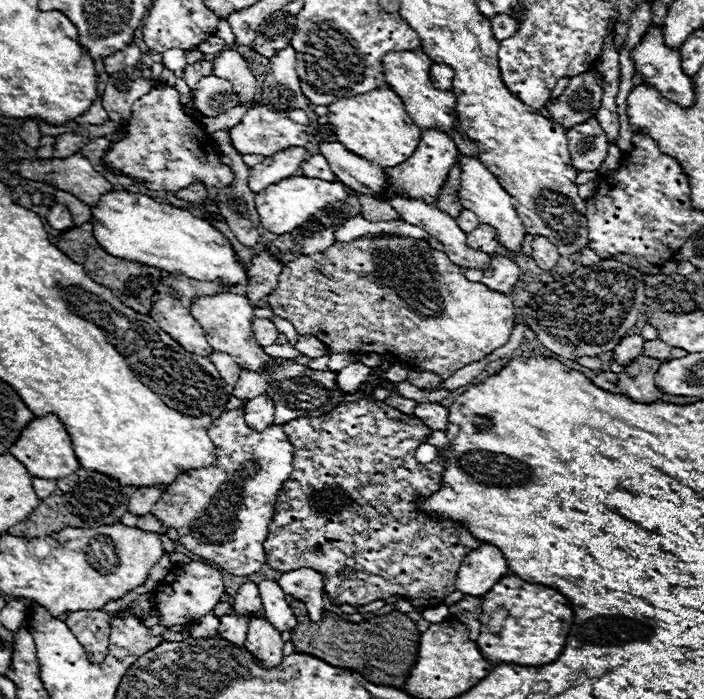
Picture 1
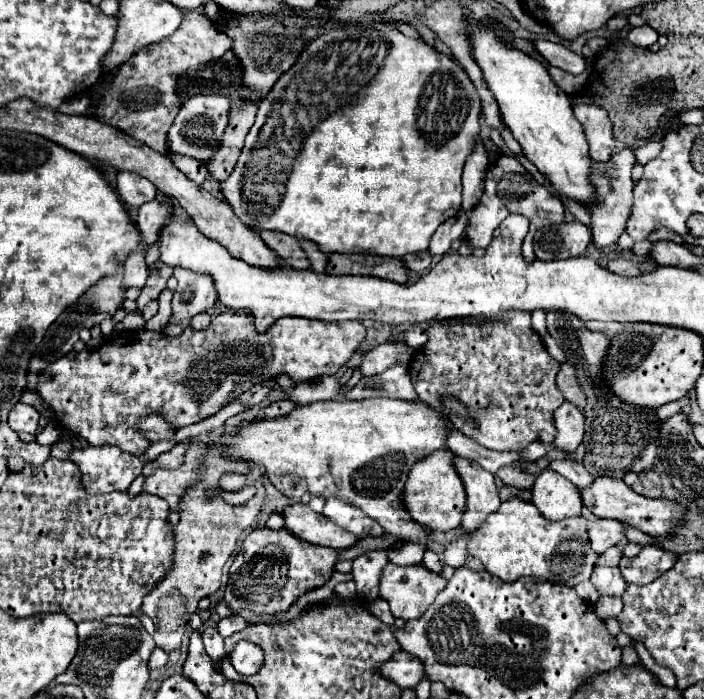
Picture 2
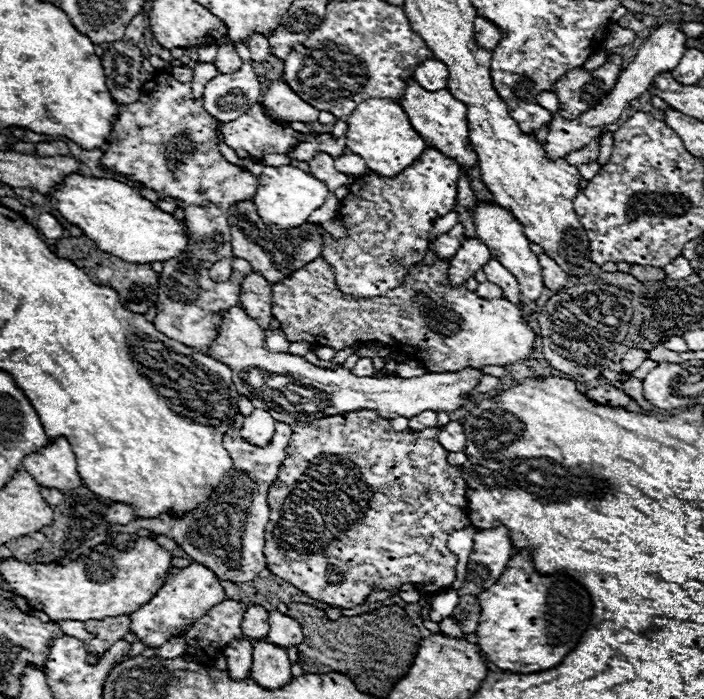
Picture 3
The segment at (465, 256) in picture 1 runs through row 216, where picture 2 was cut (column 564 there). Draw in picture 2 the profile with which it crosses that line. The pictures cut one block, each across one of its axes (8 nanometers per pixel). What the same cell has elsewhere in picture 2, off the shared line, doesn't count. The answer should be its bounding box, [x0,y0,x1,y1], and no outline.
[552,402,584,452]

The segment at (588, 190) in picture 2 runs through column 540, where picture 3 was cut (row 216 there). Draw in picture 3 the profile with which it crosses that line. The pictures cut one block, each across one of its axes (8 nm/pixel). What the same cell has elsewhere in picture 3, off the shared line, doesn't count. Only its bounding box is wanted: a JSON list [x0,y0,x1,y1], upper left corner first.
[48,174,188,262]

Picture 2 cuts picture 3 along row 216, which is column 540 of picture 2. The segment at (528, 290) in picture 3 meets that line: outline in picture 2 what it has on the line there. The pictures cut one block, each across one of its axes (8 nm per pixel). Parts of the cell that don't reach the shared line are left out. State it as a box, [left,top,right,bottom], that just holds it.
[530,468,582,520]

